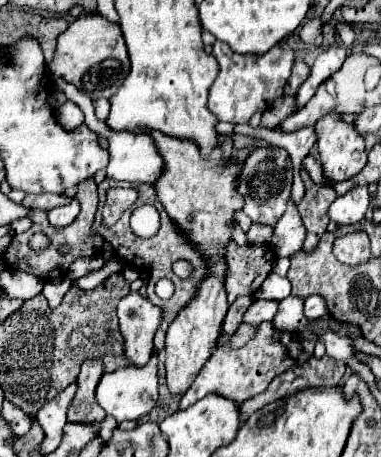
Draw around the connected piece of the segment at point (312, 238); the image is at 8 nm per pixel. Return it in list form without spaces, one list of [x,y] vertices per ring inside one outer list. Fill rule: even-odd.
[[[301,169],[301,179],[305,183],[305,197],[301,199],[298,209],[305,231],[307,231],[303,249],[311,251],[315,249],[315,243],[319,243],[319,237],[327,229],[327,223],[329,223],[327,209],[335,201],[337,193],[333,187],[323,187],[323,185],[313,183],[305,169]]]

